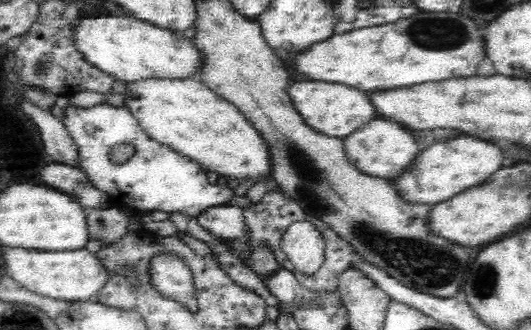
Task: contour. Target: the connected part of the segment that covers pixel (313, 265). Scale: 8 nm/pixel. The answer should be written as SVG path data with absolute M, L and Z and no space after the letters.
M293 222L284 233L282 250L296 270L311 275L325 257L325 241L312 222Z

